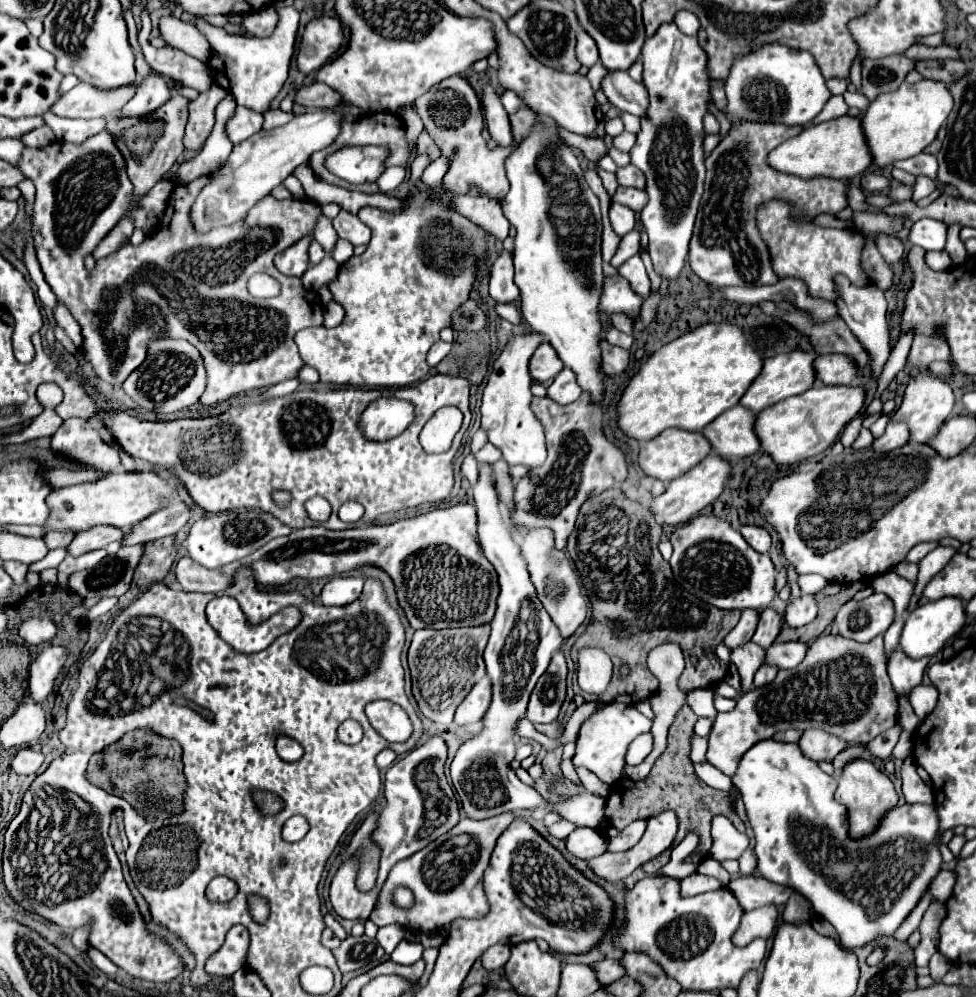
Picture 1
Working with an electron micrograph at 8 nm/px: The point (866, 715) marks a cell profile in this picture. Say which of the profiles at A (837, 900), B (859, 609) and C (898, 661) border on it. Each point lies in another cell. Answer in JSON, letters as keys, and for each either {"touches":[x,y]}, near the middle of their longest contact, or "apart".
{"A":{"touches":[747,750]},"B":{"touches":[859,642]},"C":{"touches":[890,679]}}

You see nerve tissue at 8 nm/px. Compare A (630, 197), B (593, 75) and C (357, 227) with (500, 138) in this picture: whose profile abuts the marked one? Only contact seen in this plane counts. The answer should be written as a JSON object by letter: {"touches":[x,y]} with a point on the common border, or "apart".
{"A":"apart","B":"apart","C":"apart"}

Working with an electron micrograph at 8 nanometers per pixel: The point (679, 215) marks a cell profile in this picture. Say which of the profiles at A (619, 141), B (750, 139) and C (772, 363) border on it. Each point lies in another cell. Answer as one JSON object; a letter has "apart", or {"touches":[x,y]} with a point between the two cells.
{"A":{"touches":[633,144]},"B":{"touches":[698,208]},"C":"apart"}

